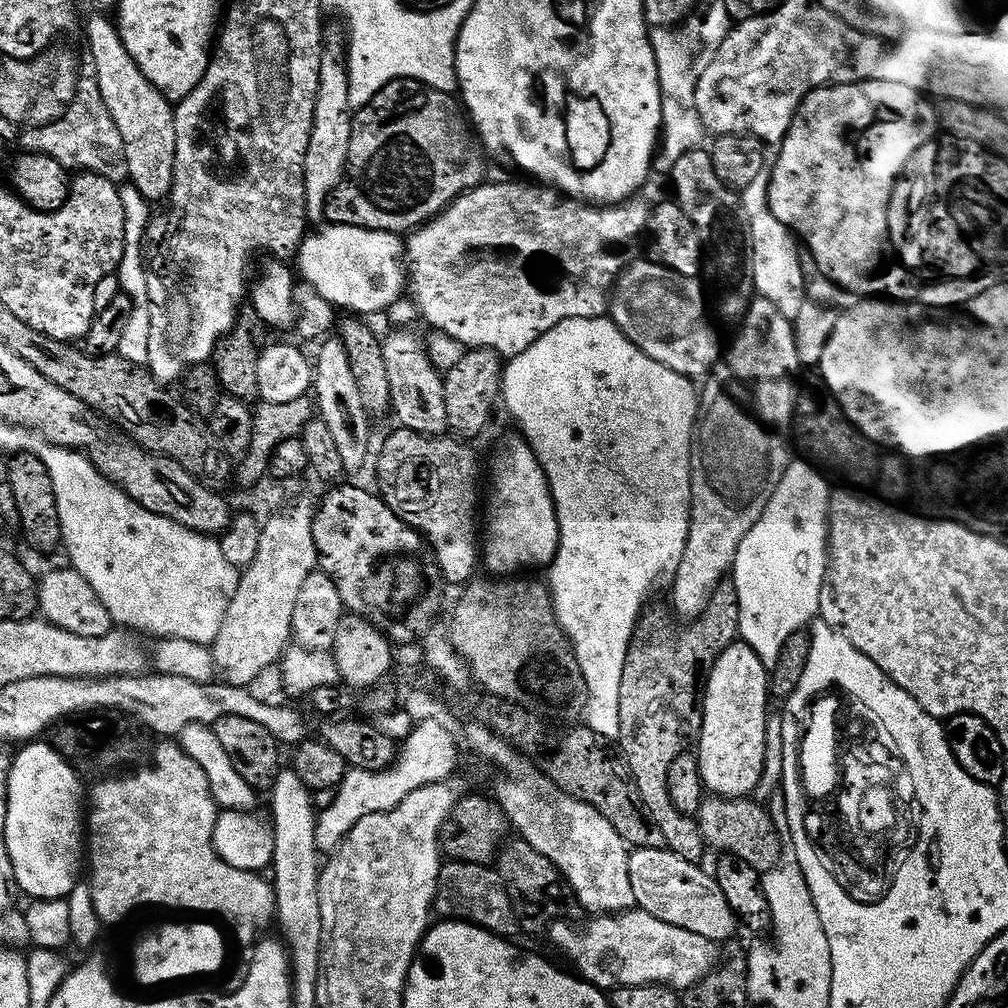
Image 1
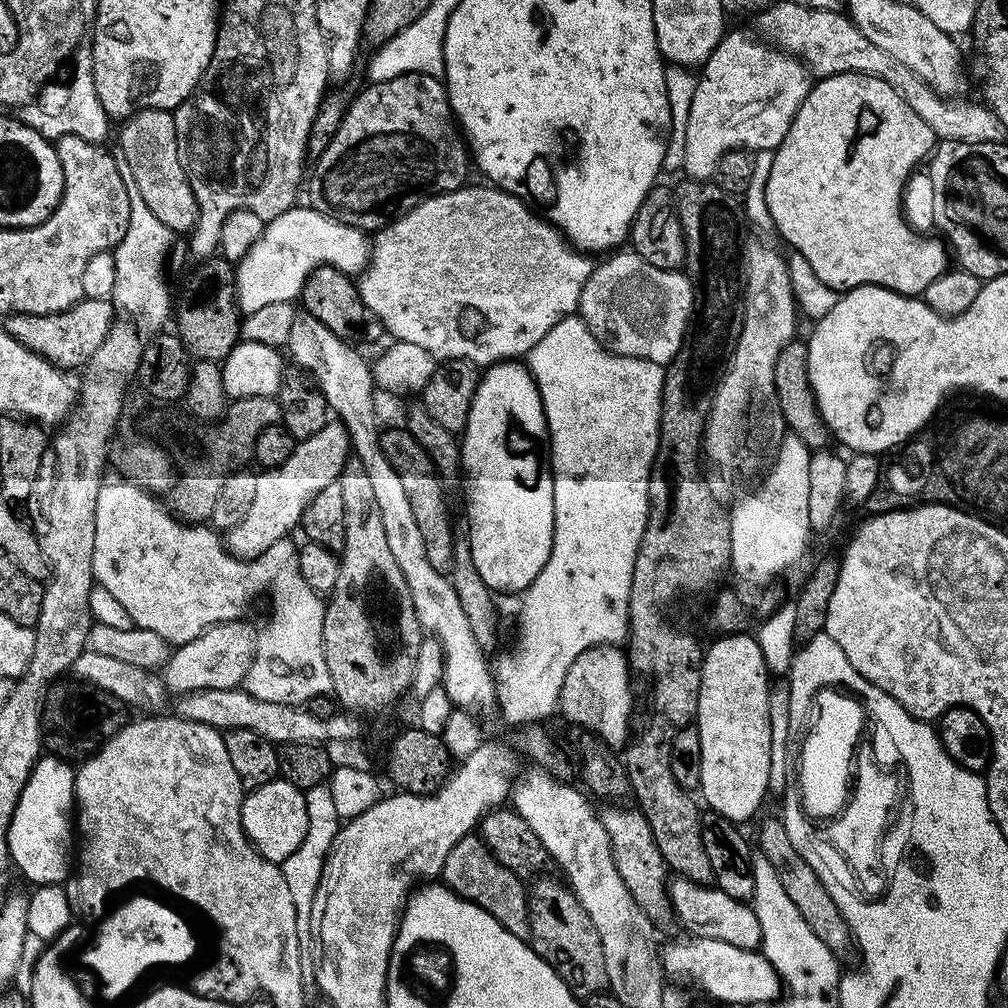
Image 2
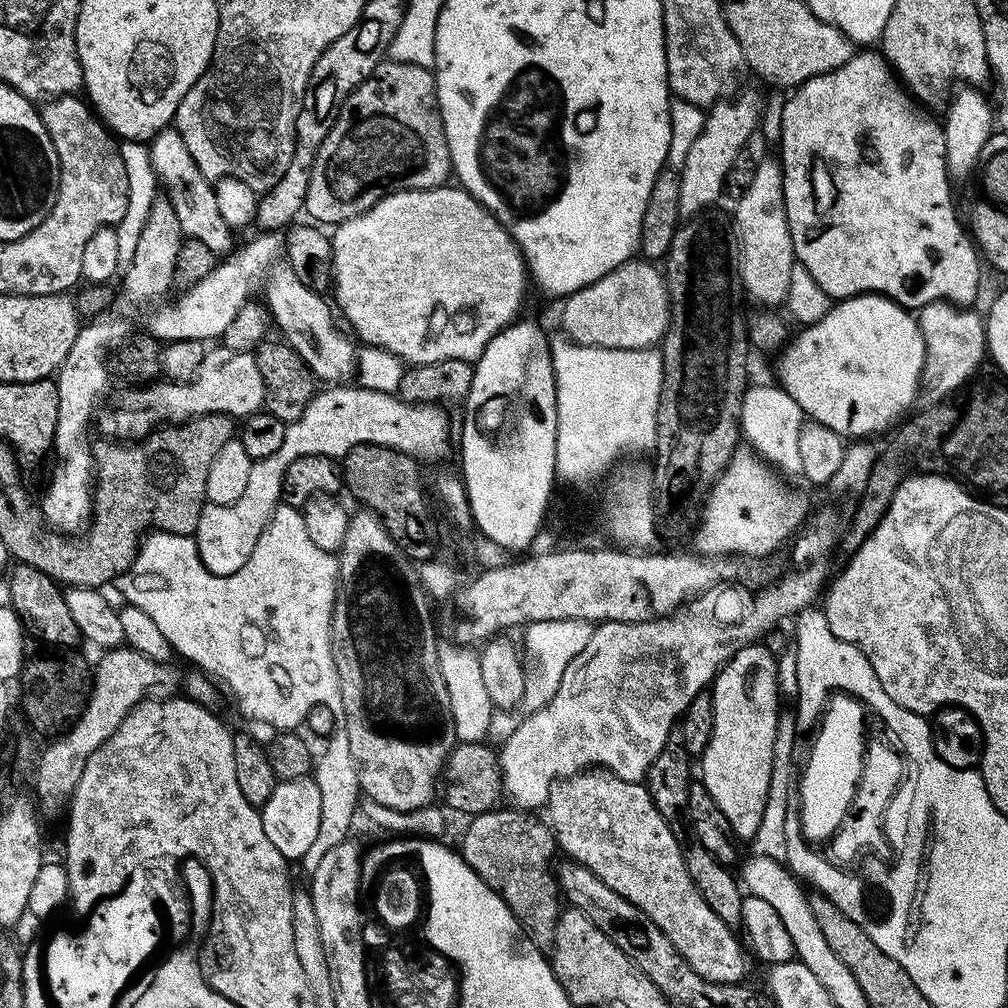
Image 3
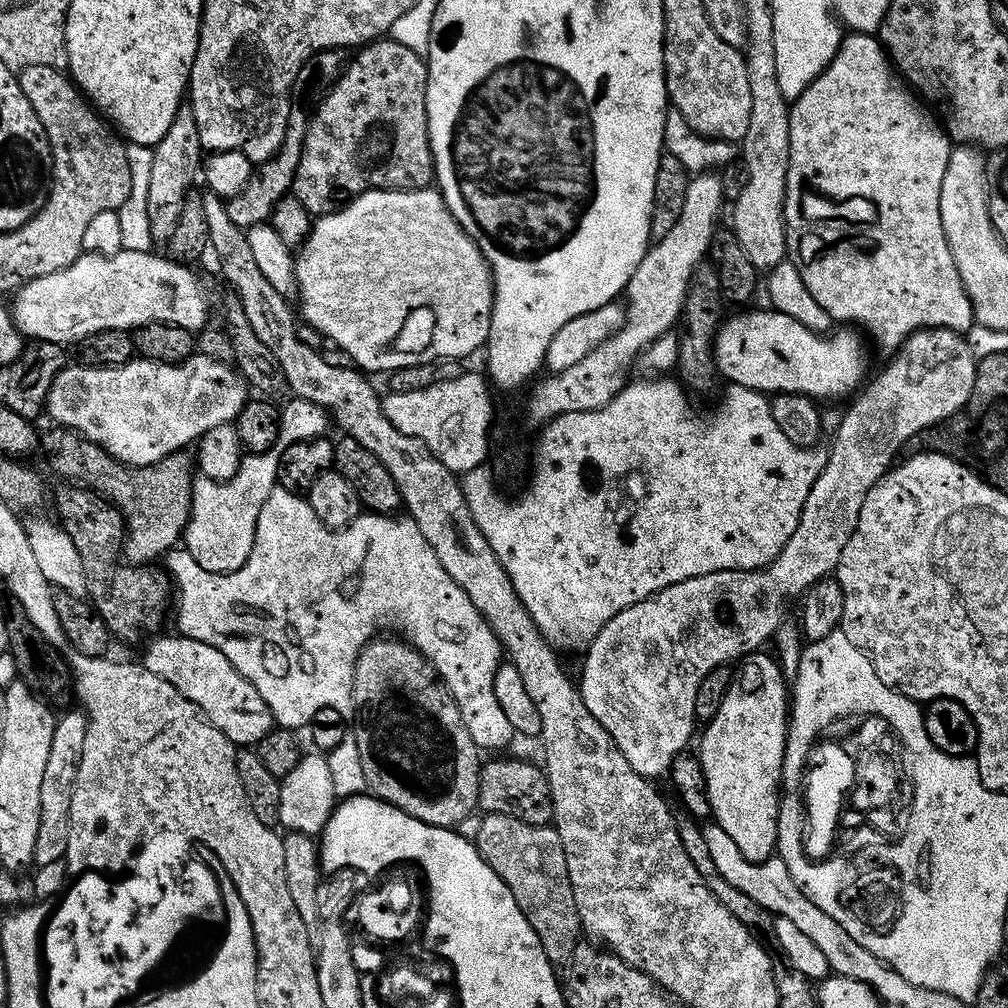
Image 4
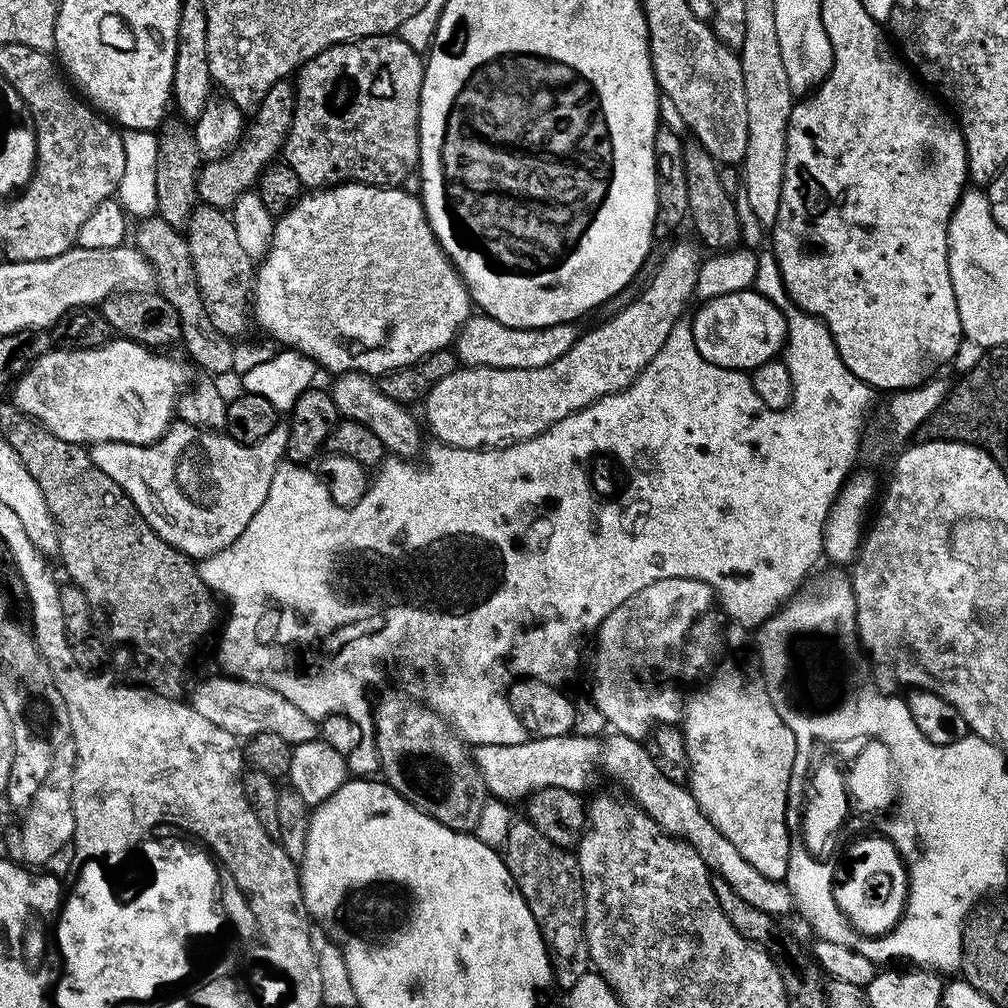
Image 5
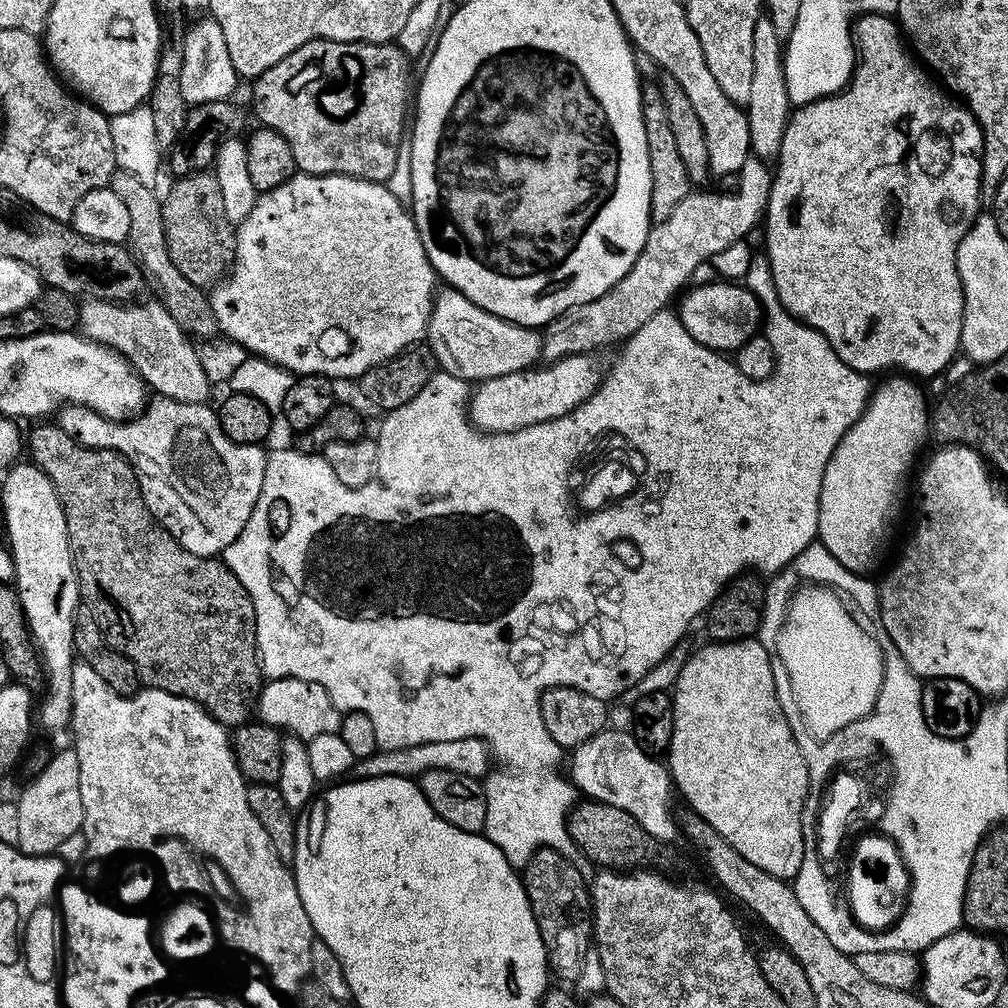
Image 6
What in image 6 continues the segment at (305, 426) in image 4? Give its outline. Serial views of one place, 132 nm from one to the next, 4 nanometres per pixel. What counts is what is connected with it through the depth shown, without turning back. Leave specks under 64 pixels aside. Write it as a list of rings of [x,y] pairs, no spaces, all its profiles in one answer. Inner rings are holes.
[[[156,396],[147,401],[146,407],[139,416],[117,422],[108,420],[91,412],[89,408],[65,406],[59,409],[58,427],[66,430],[70,438],[74,438],[87,448],[105,448],[127,456],[141,473],[157,472],[168,479],[172,492],[180,500],[188,503],[189,516],[176,512],[173,516],[163,517],[162,523],[169,529],[177,542],[190,554],[219,557],[242,534],[246,522],[250,522],[250,514],[258,502],[258,494],[262,494],[262,478],[266,474],[268,452],[258,444],[239,444],[234,442],[220,425],[220,417],[211,412],[208,404],[191,404],[178,402],[166,396]]]

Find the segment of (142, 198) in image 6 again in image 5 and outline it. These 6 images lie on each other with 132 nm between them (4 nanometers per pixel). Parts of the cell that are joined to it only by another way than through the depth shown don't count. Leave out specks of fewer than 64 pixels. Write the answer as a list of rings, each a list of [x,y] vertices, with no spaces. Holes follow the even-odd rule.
[[[153,214],[141,219],[134,228],[134,244],[140,253],[152,263],[154,280],[160,295],[174,306],[180,323],[180,340],[188,351],[187,359],[201,368],[201,373],[212,378],[229,375],[235,366],[235,350],[233,341],[222,330],[214,327],[206,314],[206,306],[202,302],[202,294],[198,290],[198,282],[194,276],[194,266],[190,258],[190,246],[182,235],[181,229],[171,228],[159,215]]]

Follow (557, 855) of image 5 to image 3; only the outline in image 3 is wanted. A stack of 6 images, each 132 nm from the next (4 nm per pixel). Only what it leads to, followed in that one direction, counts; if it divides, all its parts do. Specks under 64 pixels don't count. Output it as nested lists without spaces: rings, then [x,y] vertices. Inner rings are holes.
[[[497,807],[490,812],[482,812],[471,817],[468,829],[464,832],[464,841],[458,844],[458,851],[468,865],[499,894],[506,906],[516,916],[517,922],[524,928],[524,933],[533,940],[541,950],[551,949],[554,942],[554,930],[562,911],[560,888],[556,885],[553,869],[548,868],[548,859],[557,855],[558,845],[551,827],[543,819],[535,820],[535,815],[524,810],[513,810],[511,807]]]

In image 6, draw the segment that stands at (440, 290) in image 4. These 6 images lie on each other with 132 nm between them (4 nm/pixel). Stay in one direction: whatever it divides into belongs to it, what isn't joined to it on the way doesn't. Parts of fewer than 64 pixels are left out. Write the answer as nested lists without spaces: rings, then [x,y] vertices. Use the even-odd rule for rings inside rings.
[[[297,174],[282,186],[269,192],[259,193],[254,210],[246,214],[244,221],[236,228],[236,258],[230,271],[211,289],[210,299],[217,329],[227,339],[238,343],[253,357],[260,357],[293,374],[301,376],[326,376],[337,381],[359,378],[369,368],[393,360],[399,352],[419,345],[427,337],[428,323],[432,313],[432,301],[438,291],[438,277],[422,246],[422,238],[416,229],[412,213],[405,205],[390,194],[383,183],[375,184],[359,176],[310,176]]]

